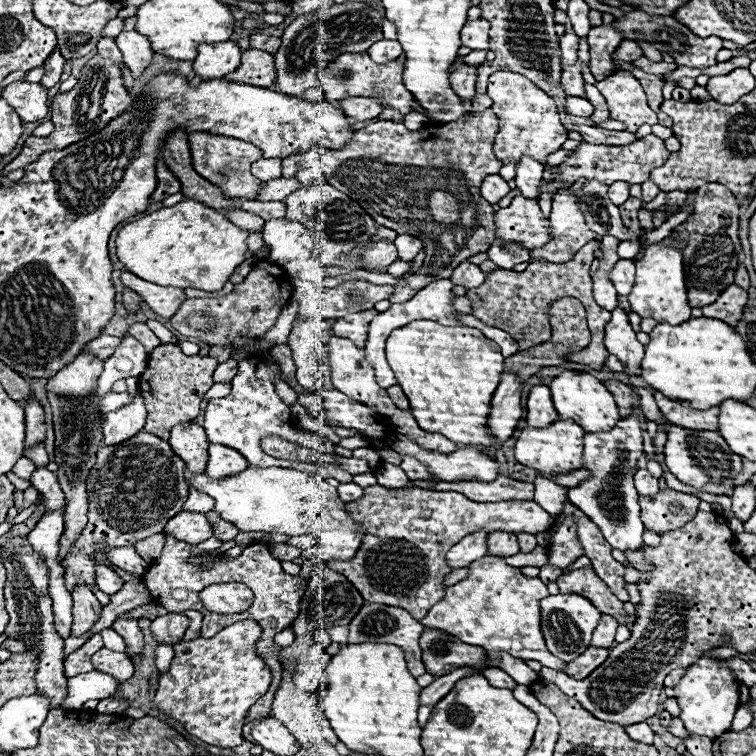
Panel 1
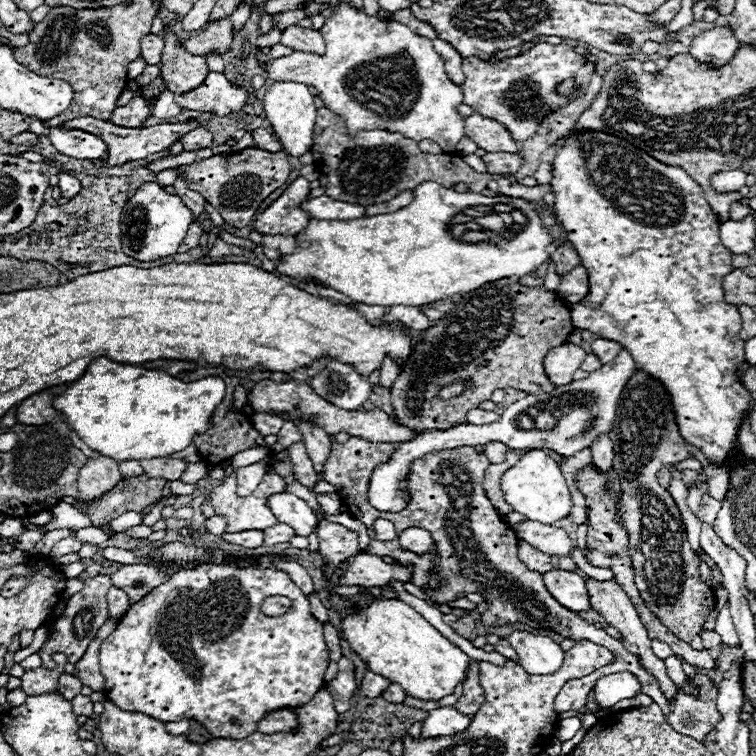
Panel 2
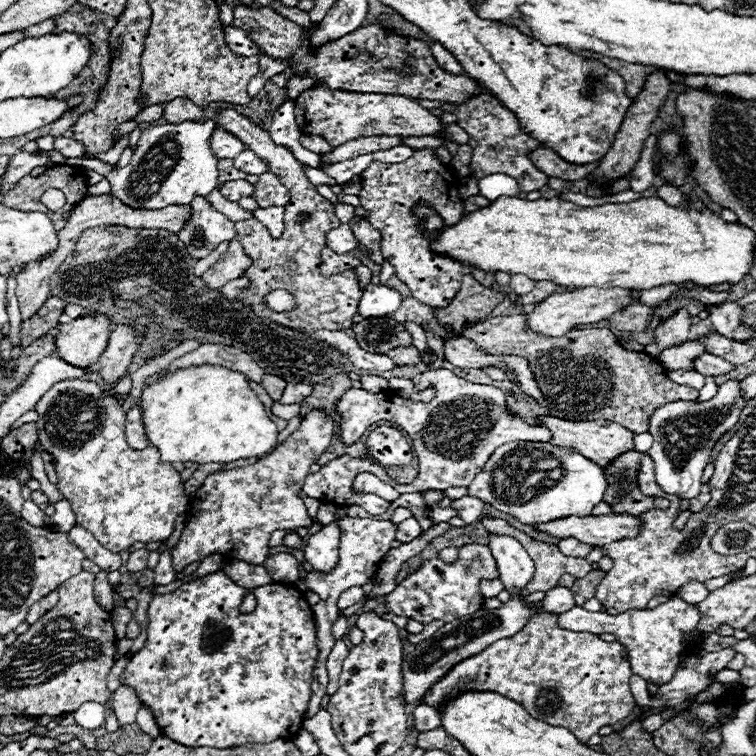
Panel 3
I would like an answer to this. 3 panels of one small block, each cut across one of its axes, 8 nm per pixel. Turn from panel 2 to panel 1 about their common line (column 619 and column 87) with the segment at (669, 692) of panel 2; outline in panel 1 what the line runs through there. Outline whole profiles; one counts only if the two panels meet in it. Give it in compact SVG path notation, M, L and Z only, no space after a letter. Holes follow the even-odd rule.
M78 584L72 590L74 600L74 622L72 622L72 636L82 636L90 630L90 626L100 618L102 604L96 600L88 584Z

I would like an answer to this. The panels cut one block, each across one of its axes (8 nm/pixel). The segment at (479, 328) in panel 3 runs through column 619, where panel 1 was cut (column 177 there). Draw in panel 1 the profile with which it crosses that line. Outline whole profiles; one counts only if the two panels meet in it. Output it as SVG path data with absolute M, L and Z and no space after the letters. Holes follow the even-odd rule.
M160 344L148 354L148 366L142 372L138 384L144 394L148 418L144 430L168 440L174 424L192 422L200 414L202 396L212 386L212 372L218 362L210 356L186 356L178 344Z

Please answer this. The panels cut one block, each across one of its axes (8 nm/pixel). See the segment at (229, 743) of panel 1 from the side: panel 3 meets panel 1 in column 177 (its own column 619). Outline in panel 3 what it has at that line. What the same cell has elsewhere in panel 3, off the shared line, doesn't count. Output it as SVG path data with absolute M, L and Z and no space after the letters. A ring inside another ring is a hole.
M538 612L528 624L510 638L496 640L480 654L462 660L456 664L448 676L444 676L438 684L434 684L426 696L456 696L462 690L494 690L502 696L508 696L522 704L530 716L544 720L552 726L568 728L582 744L590 740L602 726L616 724L624 720L634 704L634 696L630 692L628 680L632 676L628 658L622 658L622 644L618 642L604 642L599 636L590 632L570 632L556 626L556 614Z

